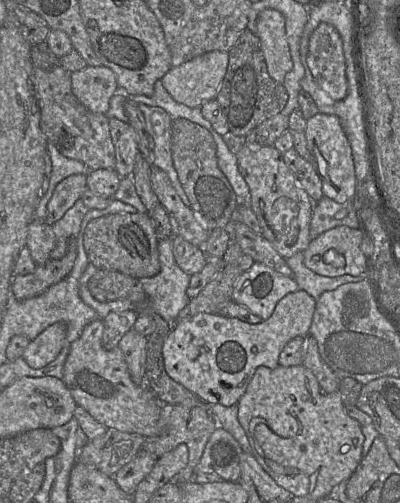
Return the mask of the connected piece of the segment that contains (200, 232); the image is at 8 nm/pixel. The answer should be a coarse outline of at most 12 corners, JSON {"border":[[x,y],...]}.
{"border":[[152,165],[150,180],[167,211],[172,235],[197,247],[210,231],[182,202],[167,174]]}

